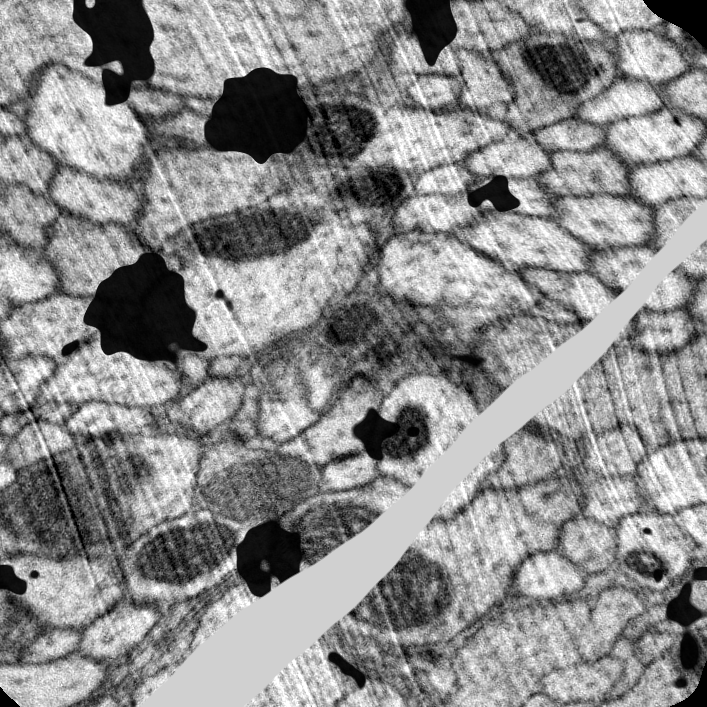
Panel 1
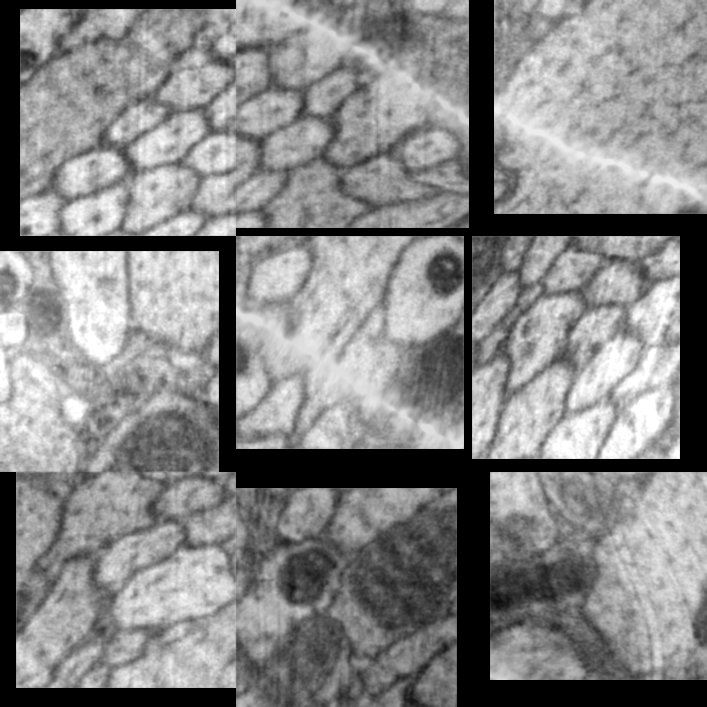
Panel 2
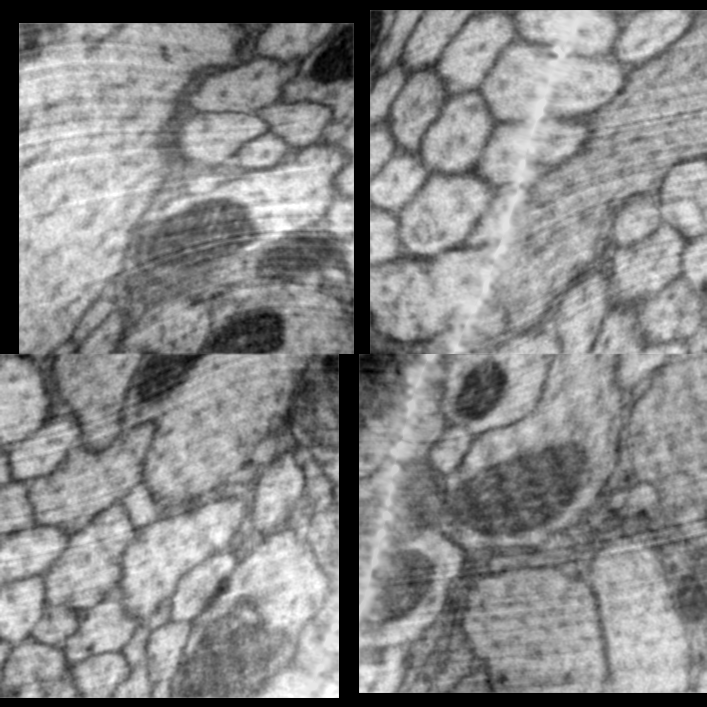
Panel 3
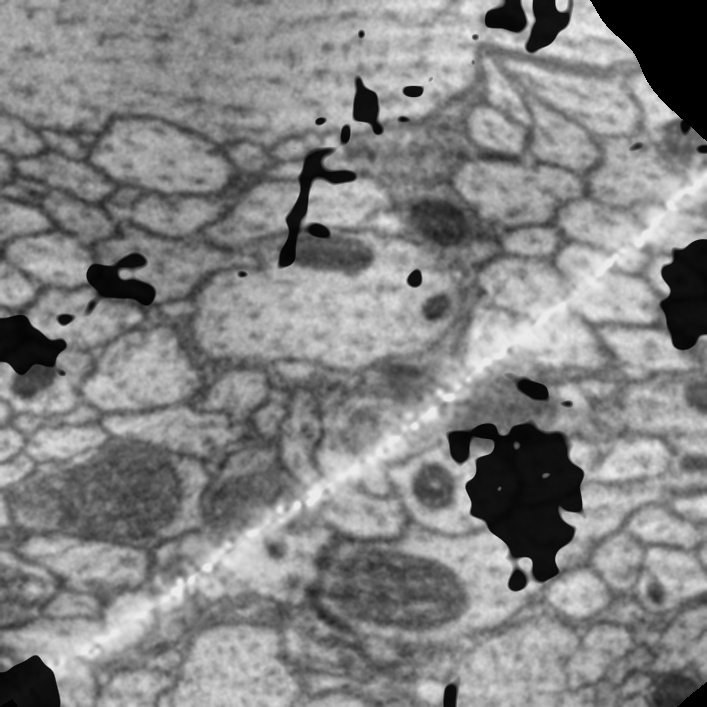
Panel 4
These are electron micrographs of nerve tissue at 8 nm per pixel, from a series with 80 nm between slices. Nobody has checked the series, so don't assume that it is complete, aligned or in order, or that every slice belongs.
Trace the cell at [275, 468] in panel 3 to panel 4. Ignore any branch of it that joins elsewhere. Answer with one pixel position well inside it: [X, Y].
[241, 391]

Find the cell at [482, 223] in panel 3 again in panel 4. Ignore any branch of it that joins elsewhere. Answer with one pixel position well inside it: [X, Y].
[655, 352]

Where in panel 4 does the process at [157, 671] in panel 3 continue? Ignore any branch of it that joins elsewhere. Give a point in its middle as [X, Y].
[46, 444]

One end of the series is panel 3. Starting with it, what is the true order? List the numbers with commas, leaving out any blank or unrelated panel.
3, 1, 2, 4

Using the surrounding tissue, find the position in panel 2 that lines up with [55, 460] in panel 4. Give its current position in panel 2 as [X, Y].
[478, 296]

